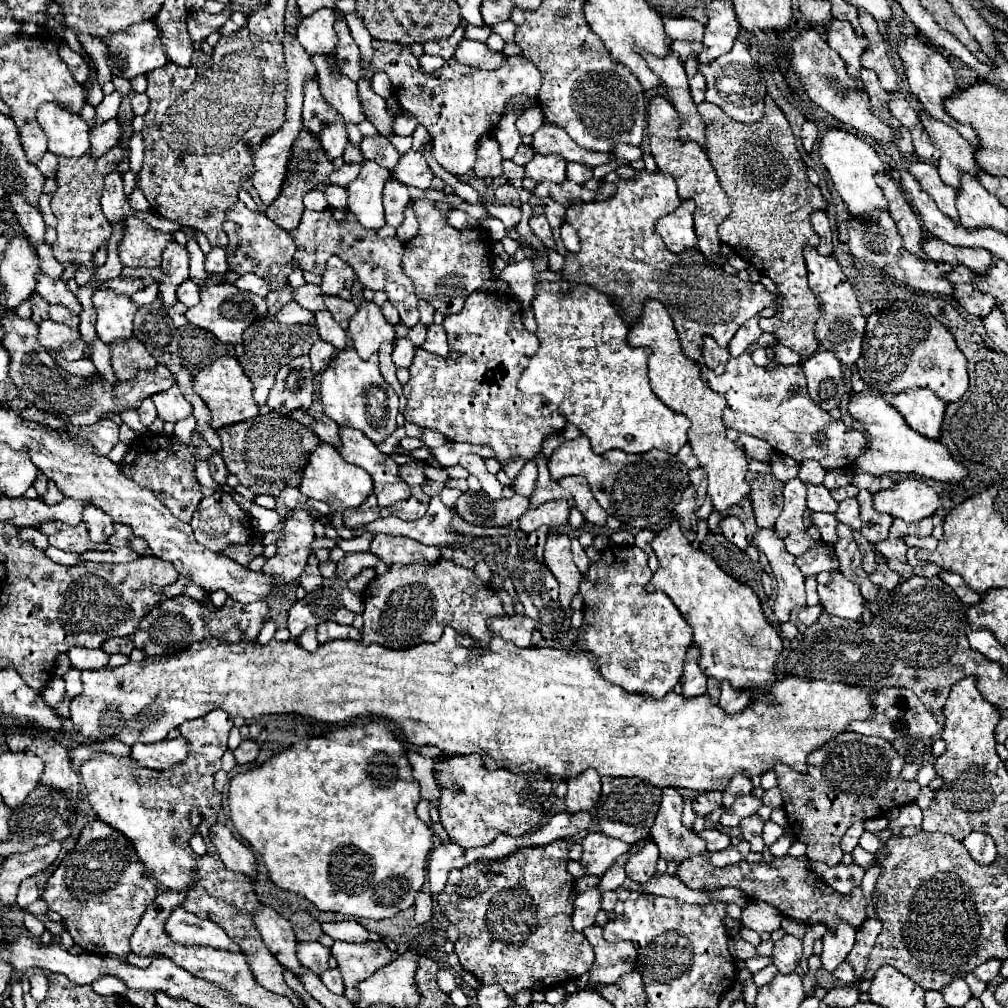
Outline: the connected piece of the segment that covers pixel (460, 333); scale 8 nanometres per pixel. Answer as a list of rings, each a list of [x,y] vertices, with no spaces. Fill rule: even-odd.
[[[476,290],[466,298],[462,312],[448,314],[444,318],[444,328],[448,332],[450,344],[450,354],[446,358],[428,354],[422,348],[416,350],[416,358],[410,366],[412,378],[404,386],[404,396],[408,398],[404,418],[422,428],[438,430],[450,442],[490,446],[494,450],[494,458],[502,466],[518,458],[532,460],[540,452],[546,436],[562,432],[562,428],[566,426],[566,418],[544,398],[524,396],[518,390],[518,380],[528,366],[528,360],[540,346],[536,334],[528,332],[522,324],[520,304],[516,300],[506,300],[504,296]]]

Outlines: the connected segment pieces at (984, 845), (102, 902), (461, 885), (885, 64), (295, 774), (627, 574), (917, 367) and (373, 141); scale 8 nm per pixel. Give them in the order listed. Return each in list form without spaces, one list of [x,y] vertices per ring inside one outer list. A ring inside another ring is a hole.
[[[972,832],[968,834],[962,844],[966,846],[966,850],[970,852],[970,856],[980,862],[980,864],[990,864],[996,860],[996,846],[992,842],[992,838],[984,832]]]
[[[94,820],[82,828],[74,850],[70,850],[64,856],[64,860],[58,864],[58,868],[54,870],[54,874],[50,876],[50,880],[46,884],[42,898],[46,900],[50,910],[54,910],[62,916],[70,936],[86,952],[100,954],[100,956],[112,954],[112,956],[126,960],[132,952],[128,938],[130,938],[132,930],[138,926],[144,910],[154,902],[154,898],[158,894],[156,878],[152,878],[152,874],[144,874],[144,872],[146,872],[146,866],[138,858],[132,842],[120,830],[108,826],[102,820]]]
[[[554,840],[548,846],[538,846],[526,852],[510,854],[502,860],[482,860],[460,870],[452,870],[442,898],[440,912],[460,932],[454,952],[466,972],[474,974],[480,984],[498,984],[514,998],[520,990],[550,990],[566,980],[574,980],[592,968],[594,954],[582,932],[572,928],[572,904],[568,894],[574,888],[574,878],[568,874],[568,852],[572,840]]]
[[[870,42],[868,50],[864,52],[864,58],[862,58],[862,66],[864,68],[870,68],[878,74],[880,82],[882,82],[882,88],[886,92],[896,92],[898,88],[898,74],[890,62],[890,56],[888,56],[888,44],[886,42]]]
[[[376,722],[338,728],[338,740],[318,736],[294,744],[262,766],[236,774],[228,790],[232,824],[260,854],[270,882],[308,898],[318,910],[374,920],[392,918],[396,912],[410,908],[414,894],[424,884],[424,864],[432,850],[432,830],[416,816],[418,802],[420,784],[414,776],[410,780],[410,764],[402,742],[398,742],[388,726]]]
[[[608,546],[600,552],[596,562],[590,562],[588,572],[582,574],[580,592],[584,596],[584,622],[578,628],[580,636],[576,646],[580,650],[592,652],[598,656],[600,672],[610,682],[622,686],[626,692],[646,694],[650,698],[662,698],[670,692],[680,676],[684,666],[684,654],[692,644],[692,630],[684,622],[682,614],[676,610],[672,600],[664,600],[664,594],[648,594],[646,584],[650,582],[652,572],[648,568],[648,554],[638,546]]]
[[[894,300],[888,308],[868,316],[862,356],[856,368],[866,386],[882,394],[930,388],[940,400],[950,404],[958,402],[968,390],[966,357],[958,350],[950,330],[944,328],[928,308],[908,300]]]
[[[364,136],[362,144],[360,144],[360,152],[364,154],[366,160],[374,160],[388,170],[394,170],[398,164],[398,158],[400,158],[398,150],[384,136],[374,136],[374,138]]]

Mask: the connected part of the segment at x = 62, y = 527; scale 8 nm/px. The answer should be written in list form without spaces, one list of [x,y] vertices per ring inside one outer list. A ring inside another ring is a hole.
[[[54,520],[54,522],[44,522],[44,526],[36,526],[36,528],[48,534],[50,546],[56,546],[64,552],[84,554],[88,550],[108,550],[110,548],[108,542],[92,542],[84,522],[80,522],[78,526],[70,526],[70,524]]]

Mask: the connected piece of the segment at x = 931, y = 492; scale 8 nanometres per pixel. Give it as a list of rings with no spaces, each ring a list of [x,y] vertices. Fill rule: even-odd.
[[[902,480],[888,490],[874,494],[874,508],[906,522],[932,516],[942,506],[938,492],[922,480]]]

